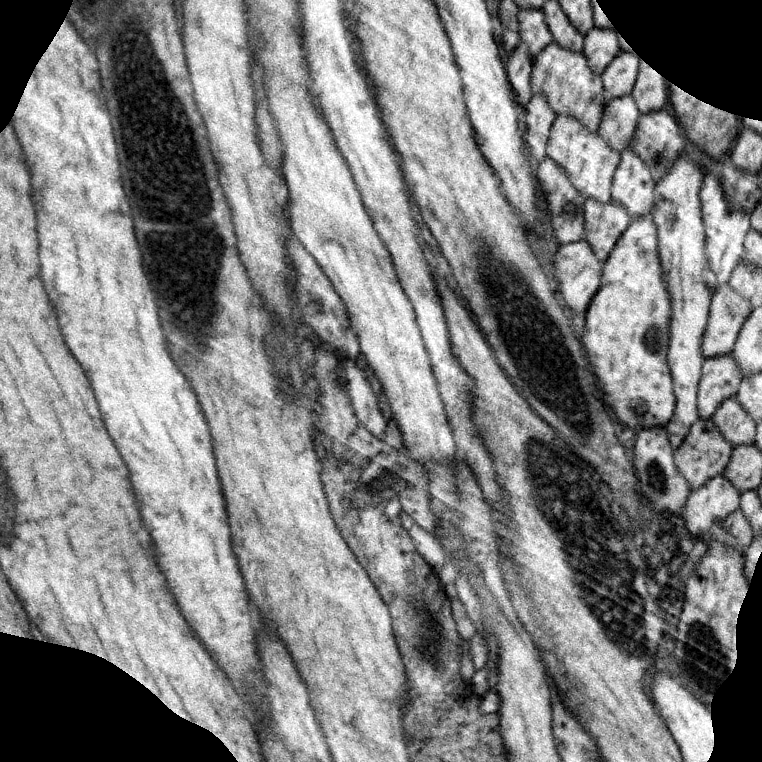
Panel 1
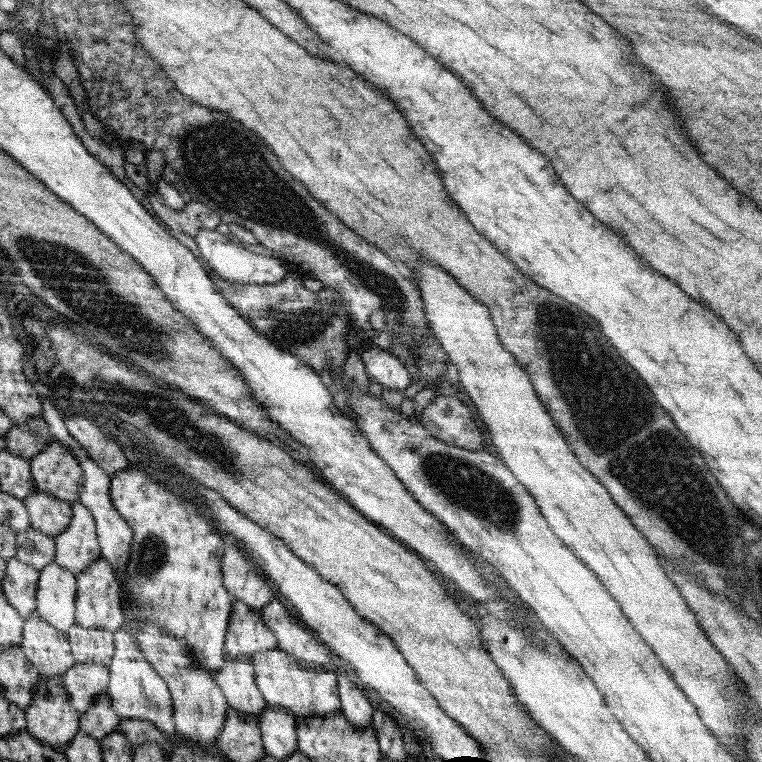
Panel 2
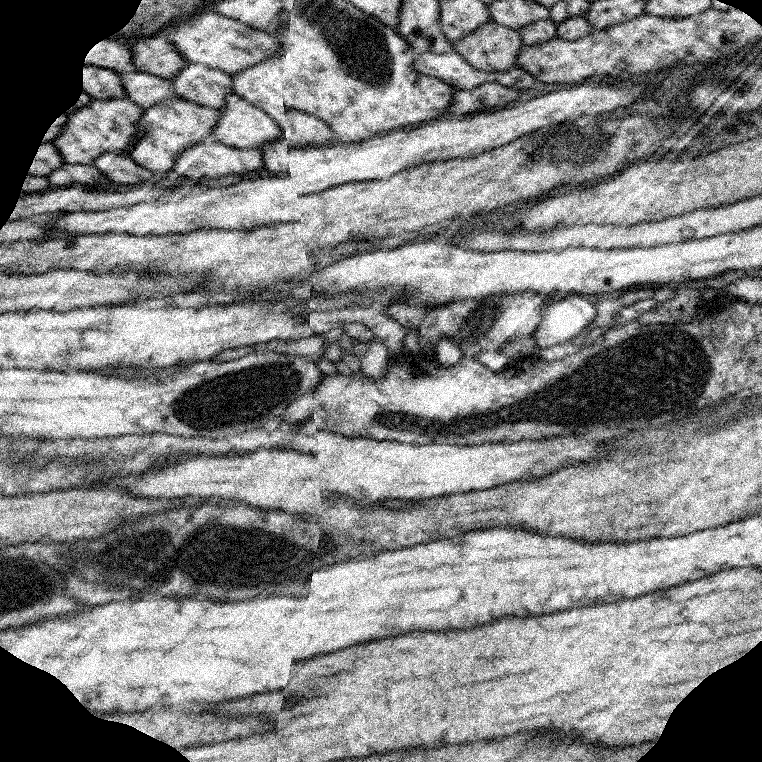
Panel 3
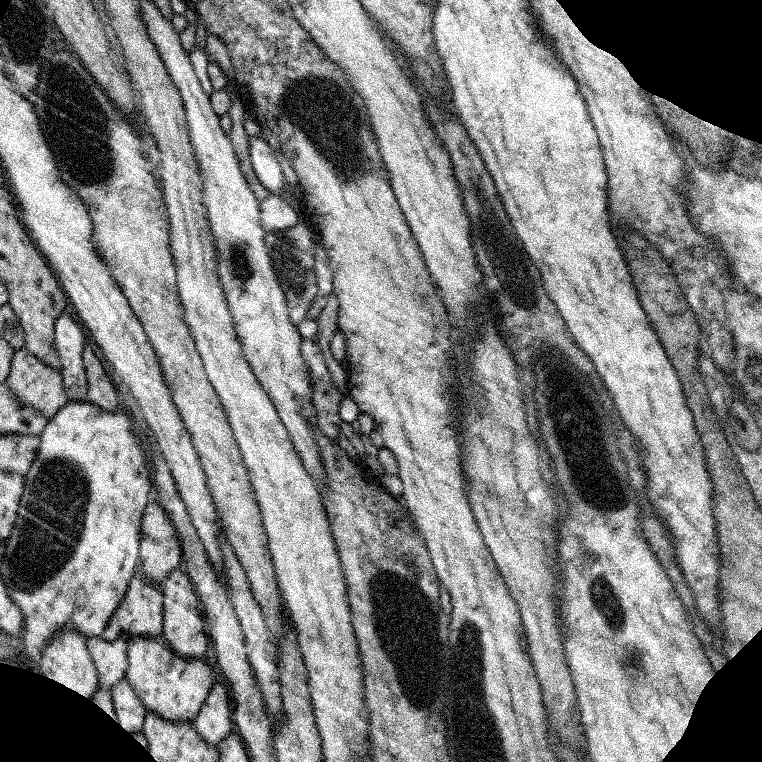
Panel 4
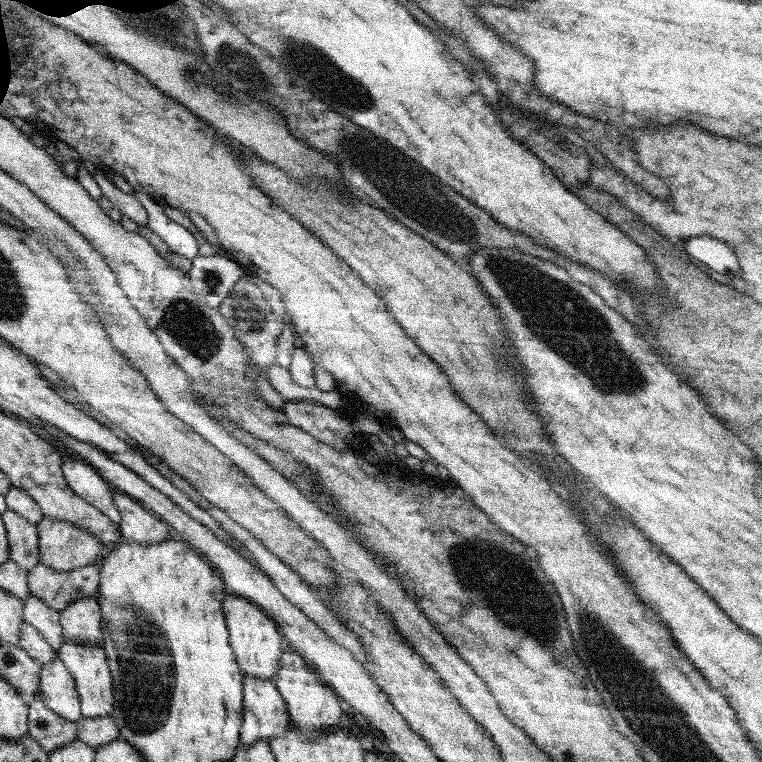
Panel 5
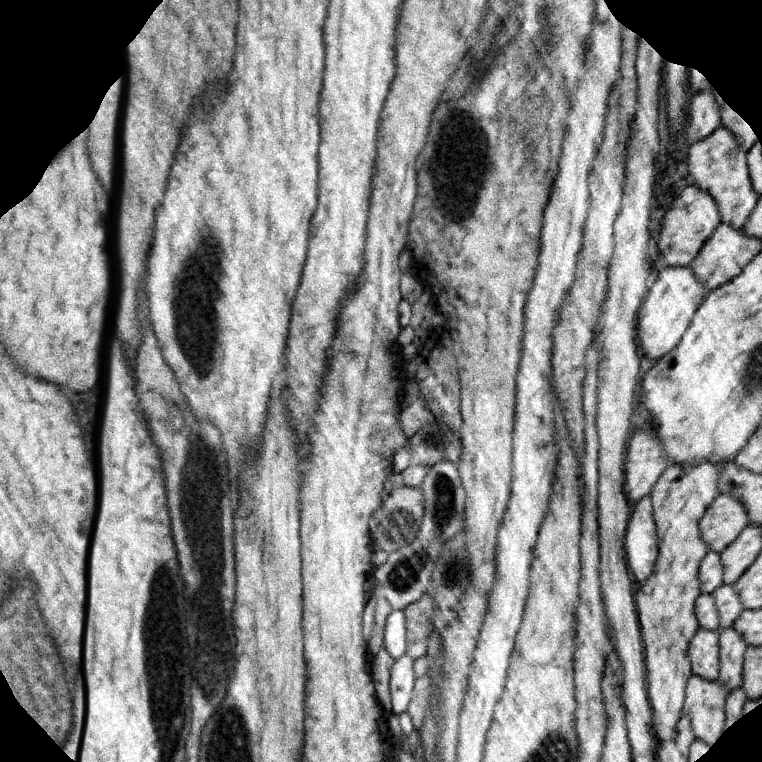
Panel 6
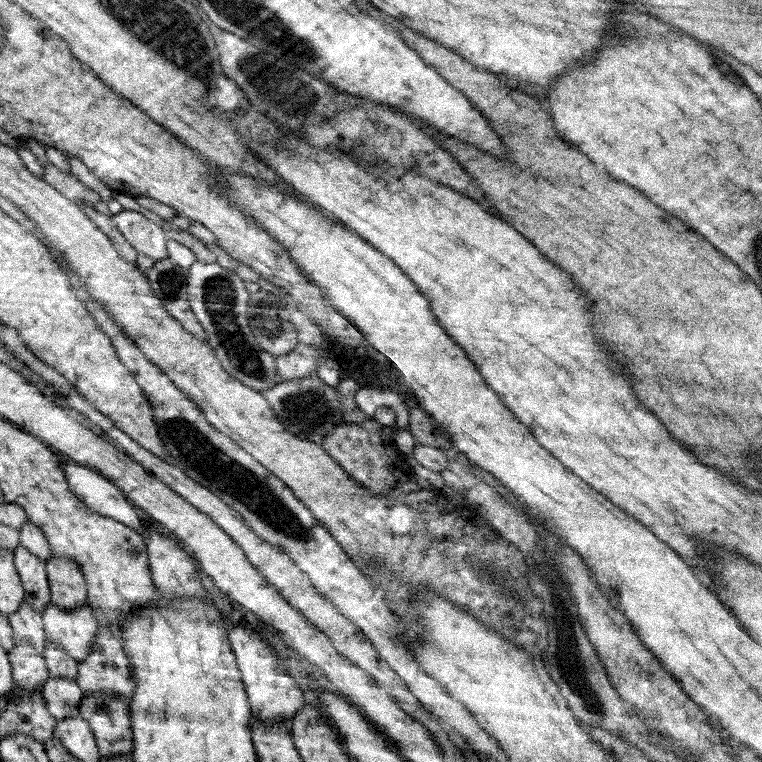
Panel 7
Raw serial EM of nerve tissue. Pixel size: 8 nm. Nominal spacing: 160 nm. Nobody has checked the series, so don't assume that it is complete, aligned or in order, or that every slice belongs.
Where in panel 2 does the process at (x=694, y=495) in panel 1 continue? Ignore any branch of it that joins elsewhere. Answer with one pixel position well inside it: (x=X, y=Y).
(x=26, y=441)

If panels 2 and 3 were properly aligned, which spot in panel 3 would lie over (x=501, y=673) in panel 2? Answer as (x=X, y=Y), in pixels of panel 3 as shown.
(x=76, y=311)

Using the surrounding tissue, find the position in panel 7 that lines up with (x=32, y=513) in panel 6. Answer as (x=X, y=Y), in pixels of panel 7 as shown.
(x=493, y=10)

